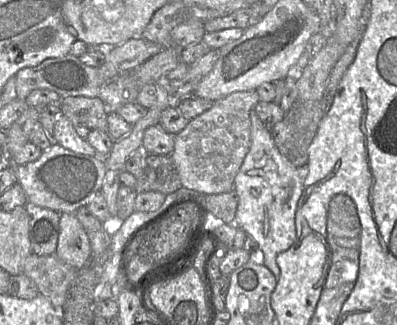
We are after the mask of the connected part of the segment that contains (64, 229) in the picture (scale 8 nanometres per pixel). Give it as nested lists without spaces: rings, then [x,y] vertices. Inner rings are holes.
[[[73,213],[60,214],[59,236],[54,254],[75,268],[92,266],[87,232]]]

